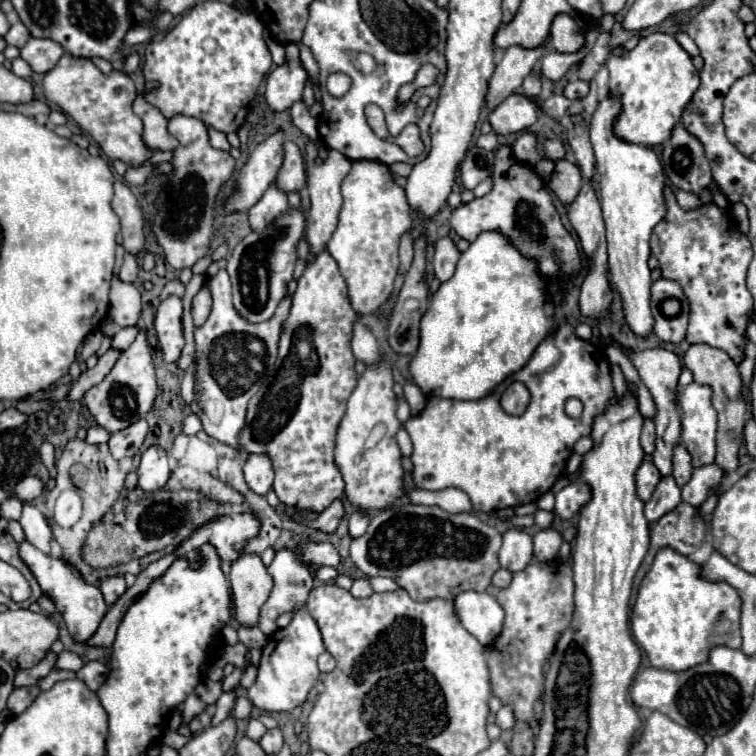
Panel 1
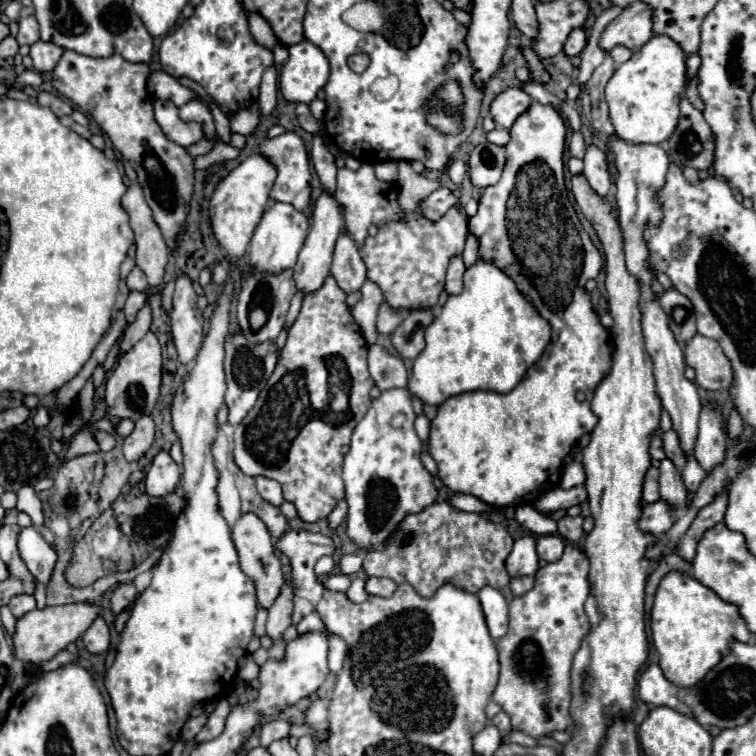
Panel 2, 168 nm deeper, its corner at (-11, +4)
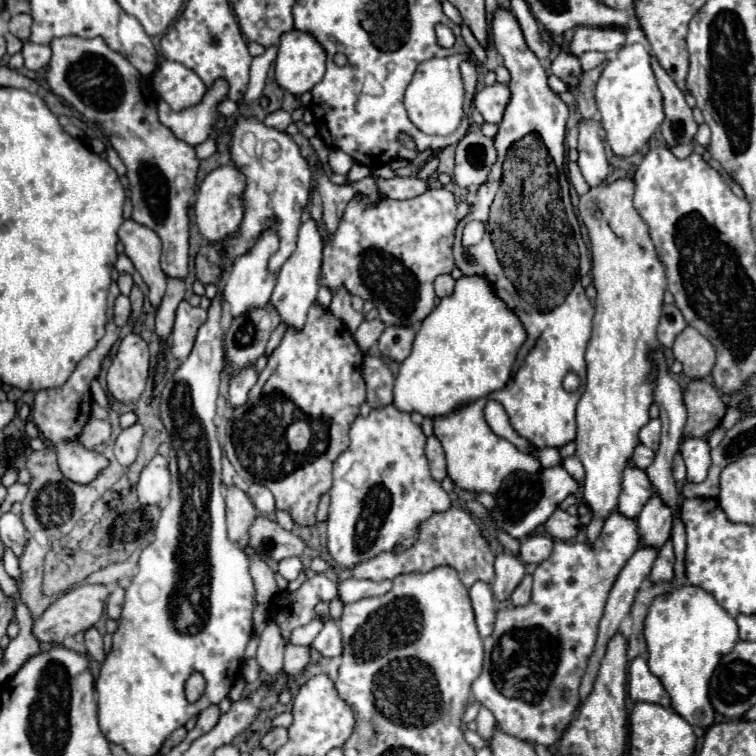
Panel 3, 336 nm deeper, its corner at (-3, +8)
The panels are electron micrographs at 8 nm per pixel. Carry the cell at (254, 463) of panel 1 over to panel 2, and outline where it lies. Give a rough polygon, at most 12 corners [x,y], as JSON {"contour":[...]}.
{"contour":[[256,476],[260,496],[274,506],[282,504],[276,480]]}

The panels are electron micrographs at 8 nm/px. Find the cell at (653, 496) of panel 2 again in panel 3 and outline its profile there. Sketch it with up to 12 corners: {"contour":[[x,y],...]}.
{"contour":[[626,466],[618,512],[636,518],[652,496],[644,470]]}

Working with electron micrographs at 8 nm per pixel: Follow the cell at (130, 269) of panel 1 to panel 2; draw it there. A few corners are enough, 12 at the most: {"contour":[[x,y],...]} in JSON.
{"contour":[[138,266],[130,272],[126,284],[130,290],[148,288],[144,272]]}

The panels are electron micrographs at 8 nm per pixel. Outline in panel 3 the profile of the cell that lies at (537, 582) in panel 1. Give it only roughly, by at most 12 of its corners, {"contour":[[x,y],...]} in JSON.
{"contour":[[614,512],[556,542],[502,608],[472,694],[500,730],[562,738],[608,592],[638,550]]}

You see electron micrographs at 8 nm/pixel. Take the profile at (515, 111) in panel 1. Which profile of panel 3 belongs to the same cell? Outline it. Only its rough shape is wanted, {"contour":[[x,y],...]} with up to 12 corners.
{"contour":[[492,84],[476,92],[474,106],[484,122],[498,124],[508,86]]}

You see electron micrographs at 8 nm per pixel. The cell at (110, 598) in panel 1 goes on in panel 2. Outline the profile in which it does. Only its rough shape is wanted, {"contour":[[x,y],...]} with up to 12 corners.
{"contour":[[118,584],[112,594],[112,612],[120,614],[134,602],[134,584]]}

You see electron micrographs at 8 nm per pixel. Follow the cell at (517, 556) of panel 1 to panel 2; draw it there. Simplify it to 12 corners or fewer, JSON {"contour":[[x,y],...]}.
{"contour":[[522,536],[506,558],[510,576],[534,576],[536,538]]}

